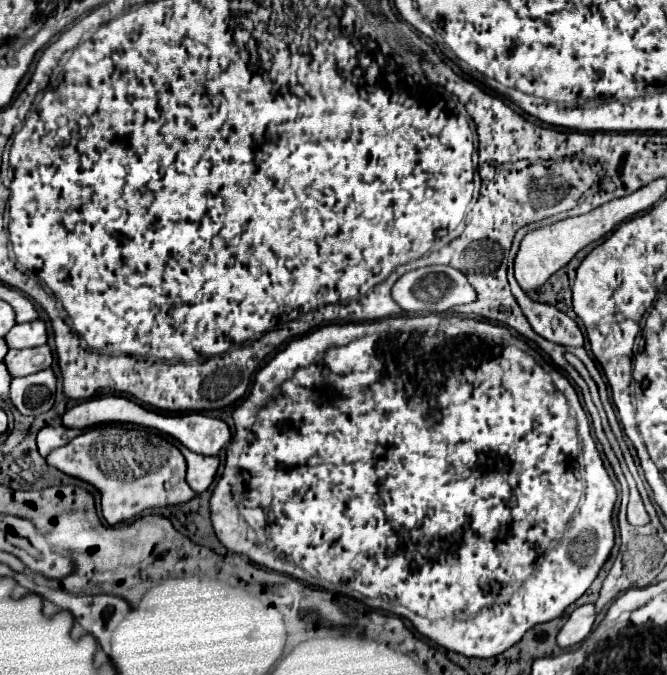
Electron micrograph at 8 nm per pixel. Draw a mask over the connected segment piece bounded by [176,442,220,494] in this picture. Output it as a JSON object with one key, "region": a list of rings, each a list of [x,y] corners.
{"region":[[[176,442],[176,446],[180,448],[180,452],[184,454],[186,464],[188,464],[188,474],[186,474],[188,486],[190,486],[196,494],[204,492],[204,490],[212,484],[212,480],[214,480],[214,476],[216,476],[216,470],[218,470],[218,464],[220,464],[218,456],[194,454],[194,452],[190,452],[188,448],[184,448],[180,442]]]}

